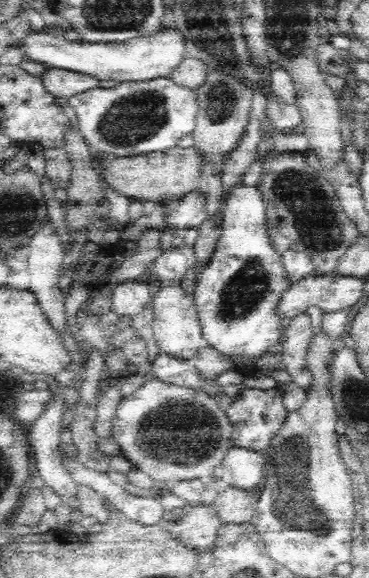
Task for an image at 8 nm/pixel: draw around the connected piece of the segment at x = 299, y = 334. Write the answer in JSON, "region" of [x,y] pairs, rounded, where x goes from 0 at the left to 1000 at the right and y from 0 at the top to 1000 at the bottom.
{"region":[[[832,540],[789,550],[786,561],[764,571],[764,628],[786,649],[786,659],[835,680],[843,676],[846,644],[835,637],[835,600],[846,587],[846,561]]]}

